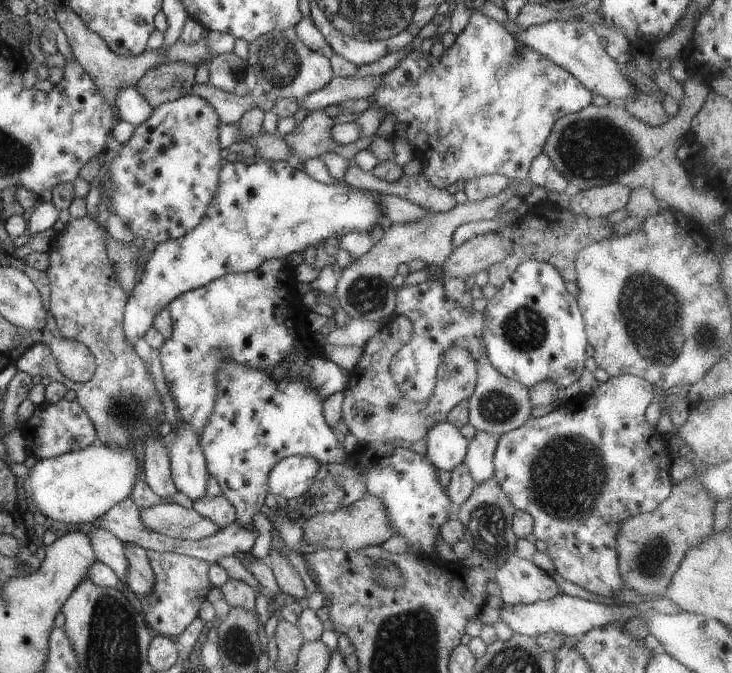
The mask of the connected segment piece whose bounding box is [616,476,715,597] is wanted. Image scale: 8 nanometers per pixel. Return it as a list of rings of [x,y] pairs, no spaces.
[[[689,476],[672,484],[669,496],[657,508],[623,520],[616,542],[617,570],[623,588],[633,588],[640,596],[663,597],[685,552],[712,534],[714,506],[703,484]]]

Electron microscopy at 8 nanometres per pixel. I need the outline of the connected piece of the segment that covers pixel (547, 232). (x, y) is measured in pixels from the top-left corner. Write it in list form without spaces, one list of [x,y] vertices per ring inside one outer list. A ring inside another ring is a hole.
[[[561,210],[557,214],[557,220],[547,220],[547,218],[537,216],[537,214],[526,212],[517,219],[511,230],[510,238],[513,244],[511,252],[504,256],[503,260],[486,268],[488,282],[497,289],[501,288],[503,282],[507,280],[507,276],[515,270],[515,267],[520,262],[529,259],[547,262],[557,269],[557,272],[561,274],[564,281],[575,281],[574,262],[577,253],[588,244],[611,237],[613,226],[614,224],[609,222],[607,217],[597,219],[583,218],[583,216],[571,214],[569,210]]]

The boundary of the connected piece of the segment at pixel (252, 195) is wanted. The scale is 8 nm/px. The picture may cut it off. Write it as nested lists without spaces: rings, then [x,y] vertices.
[[[255,158],[242,163],[224,162],[217,176],[219,182],[215,196],[207,204],[199,224],[177,240],[167,240],[153,246],[151,256],[141,264],[138,280],[131,294],[128,294],[122,316],[123,336],[131,346],[143,338],[157,312],[182,292],[227,273],[254,271],[264,260],[284,259],[292,252],[303,252],[309,246],[317,248],[329,236],[337,236],[338,239],[349,232],[370,233],[375,225],[388,225],[383,219],[383,212],[379,212],[379,194],[345,183],[321,184],[304,171],[294,169],[290,161]]]

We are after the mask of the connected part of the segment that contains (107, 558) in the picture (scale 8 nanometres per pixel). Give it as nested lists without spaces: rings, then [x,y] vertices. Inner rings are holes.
[[[92,528],[86,534],[93,552],[95,552],[96,560],[107,564],[115,576],[117,576],[120,585],[125,584],[125,572],[127,572],[127,559],[125,558],[123,543],[115,538],[111,532],[103,530],[103,528]]]

